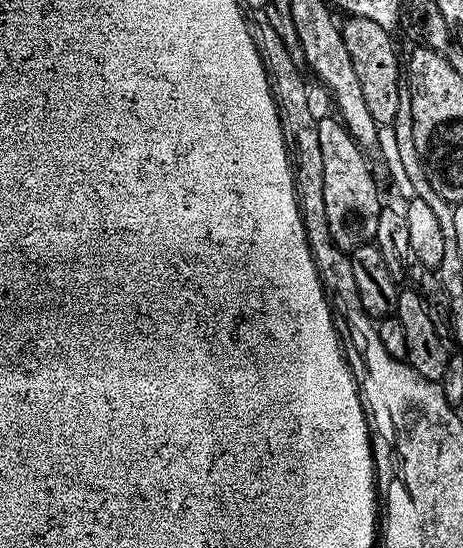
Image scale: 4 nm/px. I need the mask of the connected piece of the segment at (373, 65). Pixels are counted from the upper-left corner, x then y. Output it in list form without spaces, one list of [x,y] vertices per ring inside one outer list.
[[[364,17],[362,19],[348,18],[347,24],[342,24],[342,35],[345,46],[353,61],[354,72],[361,81],[362,96],[365,105],[373,116],[373,121],[380,125],[391,125],[397,117],[398,97],[401,88],[401,59],[395,52],[392,32],[378,18]]]

